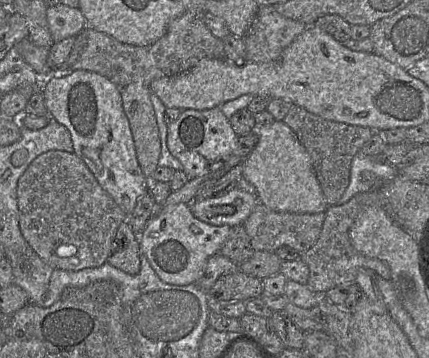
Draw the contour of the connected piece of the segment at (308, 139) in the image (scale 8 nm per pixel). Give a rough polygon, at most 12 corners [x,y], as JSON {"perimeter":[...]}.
{"perimeter":[[297,105],[284,123],[311,156],[328,206],[349,185],[368,127]]}

